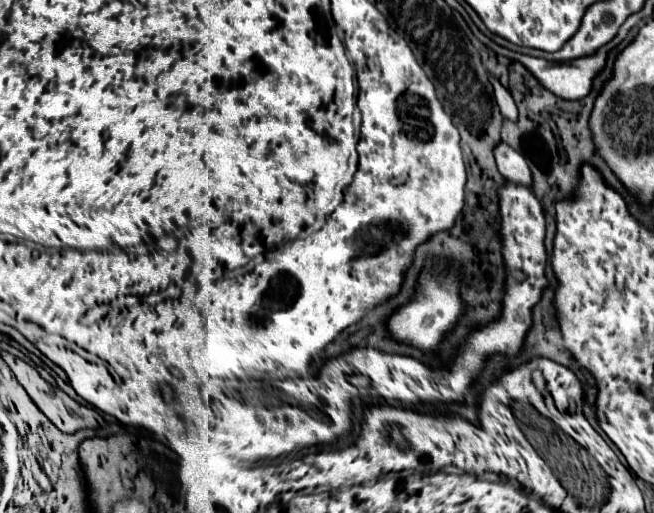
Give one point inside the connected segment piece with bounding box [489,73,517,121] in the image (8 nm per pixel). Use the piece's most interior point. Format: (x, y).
(508, 108)

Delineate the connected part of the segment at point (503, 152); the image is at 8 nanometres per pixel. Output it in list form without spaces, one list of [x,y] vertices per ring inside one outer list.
[[[501,141],[493,149],[493,155],[495,155],[495,163],[497,163],[499,173],[507,181],[531,187],[531,171],[529,171],[529,167],[525,163],[525,157],[521,157],[521,153],[517,153],[513,147],[509,147],[507,143]]]

